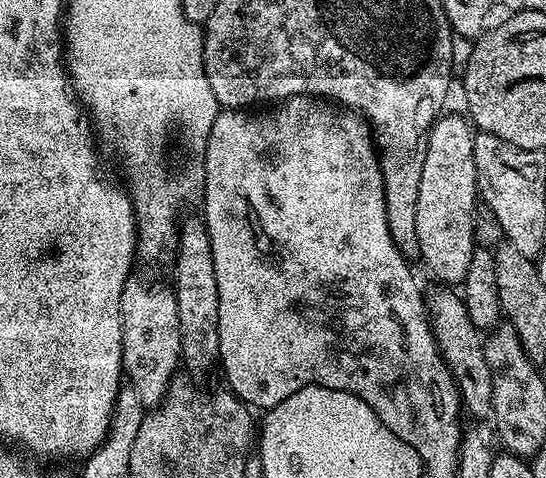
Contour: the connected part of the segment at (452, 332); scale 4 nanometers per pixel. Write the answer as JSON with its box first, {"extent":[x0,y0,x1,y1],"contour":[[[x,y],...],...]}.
{"extent":[425,287,493,417],"contour":[[[435,287],[427,289],[425,304],[427,319],[431,322],[431,334],[435,337],[435,345],[447,370],[453,375],[455,385],[459,389],[459,399],[464,410],[467,409],[475,417],[491,417],[493,411],[493,375],[489,371],[489,363],[485,360],[484,334],[469,319],[467,304],[462,296],[451,287]]]}

